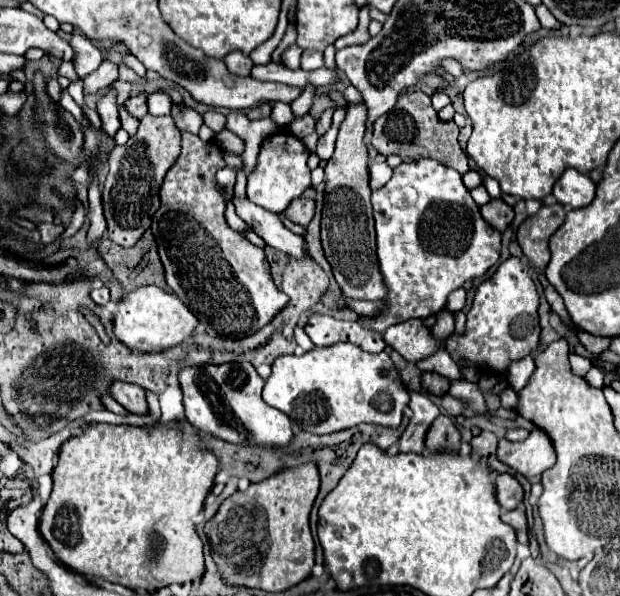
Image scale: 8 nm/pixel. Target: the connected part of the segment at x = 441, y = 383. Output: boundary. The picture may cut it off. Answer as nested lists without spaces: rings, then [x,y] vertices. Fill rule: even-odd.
[[[422,373],[422,387],[424,387],[428,393],[432,393],[432,395],[442,397],[442,395],[448,393],[450,383],[448,383],[448,379],[444,379],[444,377],[438,375],[438,373]]]

